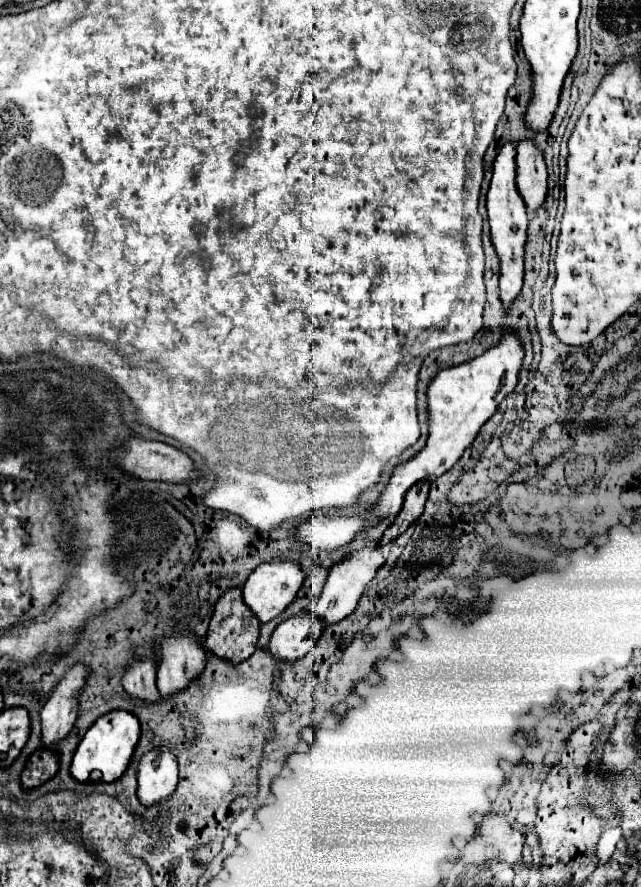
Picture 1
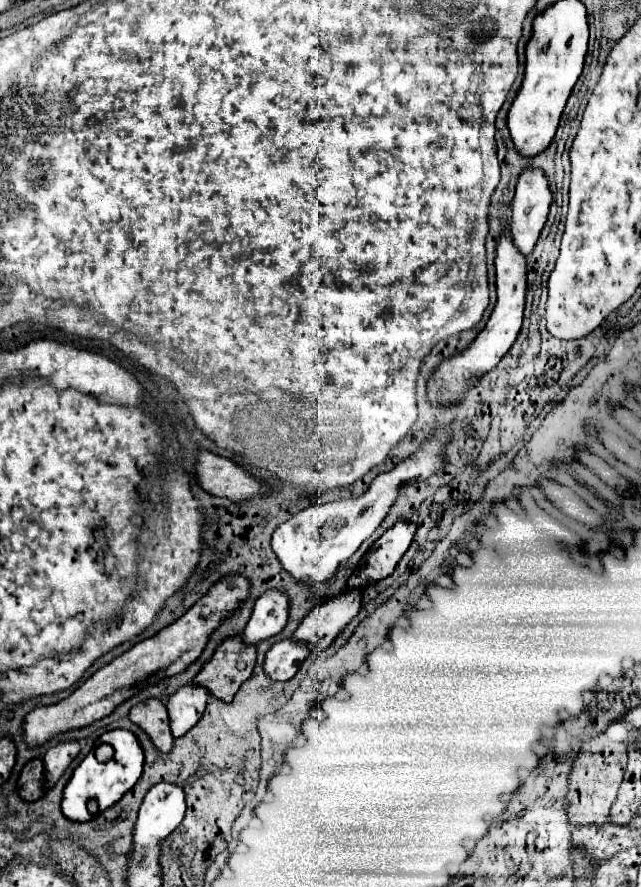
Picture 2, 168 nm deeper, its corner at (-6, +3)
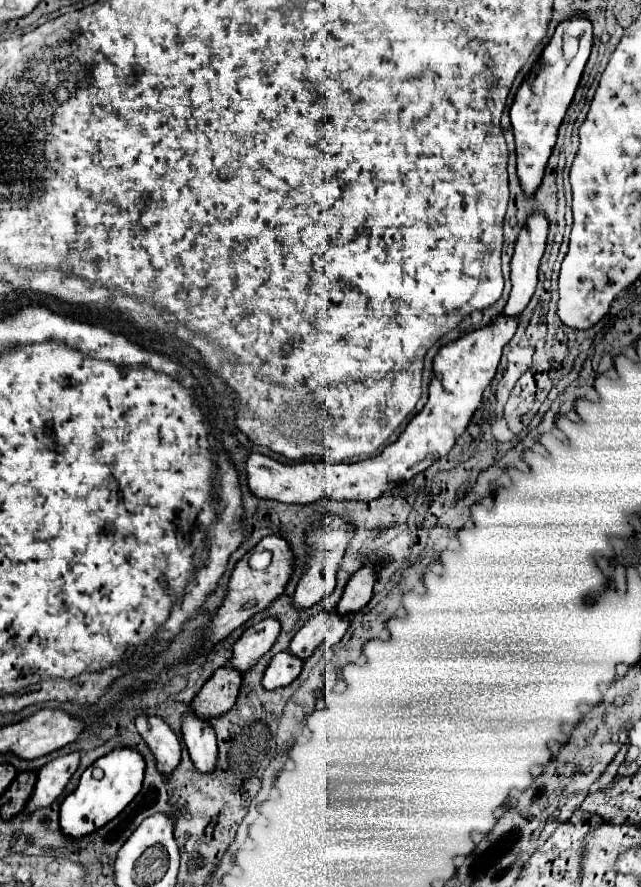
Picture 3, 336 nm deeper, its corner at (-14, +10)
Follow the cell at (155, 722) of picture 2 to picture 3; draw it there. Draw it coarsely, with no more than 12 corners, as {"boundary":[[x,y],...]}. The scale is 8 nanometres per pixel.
{"boundary":[[137,715],[137,731],[161,773],[181,761],[181,739],[157,715]]}

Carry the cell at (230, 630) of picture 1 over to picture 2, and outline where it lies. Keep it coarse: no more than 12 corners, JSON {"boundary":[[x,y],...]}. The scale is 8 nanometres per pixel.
{"boundary":[[229,638],[195,676],[231,702],[251,676],[255,648]]}

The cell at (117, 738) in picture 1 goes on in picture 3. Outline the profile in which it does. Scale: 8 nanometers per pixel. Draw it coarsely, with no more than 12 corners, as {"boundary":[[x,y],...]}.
{"boundary":[[115,747],[83,771],[59,821],[77,839],[139,793],[145,759]]}

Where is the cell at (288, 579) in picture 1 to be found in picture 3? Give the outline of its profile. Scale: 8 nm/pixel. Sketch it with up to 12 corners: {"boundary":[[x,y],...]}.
{"boundary":[[265,617],[233,645],[231,665],[249,671],[271,649],[281,623]]}

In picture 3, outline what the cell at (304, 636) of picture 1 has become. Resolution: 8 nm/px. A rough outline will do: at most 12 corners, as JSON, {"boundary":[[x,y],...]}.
{"boundary":[[289,651],[277,653],[263,677],[265,689],[289,685],[303,661]]}

